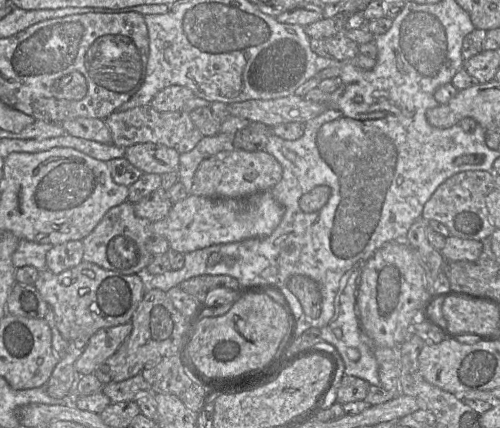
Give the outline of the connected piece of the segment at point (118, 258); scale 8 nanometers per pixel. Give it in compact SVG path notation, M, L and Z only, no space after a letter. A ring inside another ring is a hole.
M125 201L111 208L93 231L82 240L83 260L119 274L143 274L154 256L148 251L147 243L152 234L152 222L138 217L133 204Z

